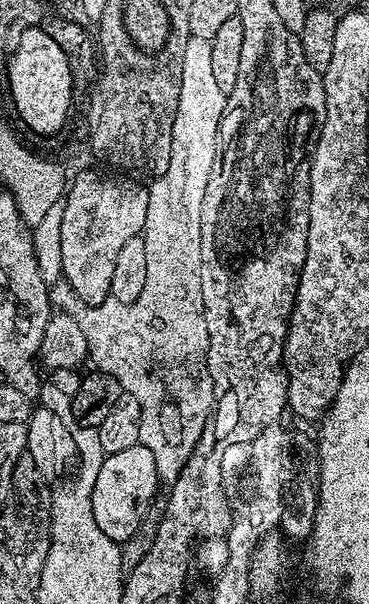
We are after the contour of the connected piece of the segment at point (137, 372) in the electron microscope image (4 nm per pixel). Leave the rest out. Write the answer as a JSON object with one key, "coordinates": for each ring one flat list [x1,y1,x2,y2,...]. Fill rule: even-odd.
{"coordinates":[[188,37,185,44,185,60,181,64,181,96,177,100,177,116,173,120,173,144,169,152,169,168,165,168,165,172,159,178,154,179,149,186,149,204,147,205,147,215,145,216,145,224,143,225,143,239,145,240,145,288,141,292,141,296,137,296,137,300,133,300,133,304,121,304,120,302,105,301,99,306,88,306,80,302,79,297,71,291,71,285,66,280,61,280,63,269,61,268,61,219,64,215,63,202,53,204,48,209,48,213,44,215,41,223,32,227,32,238,34,240,34,256,38,264,38,272,41,275,41,280,44,280,50,287,49,293,51,296,52,307,58,308,60,311,66,311,75,318,77,324,81,326,81,331,85,332,85,338,88,340,88,352,90,365,95,366,94,369,101,374,113,376,121,384,124,394,133,396,139,401,140,408,143,409,143,429,141,431,141,445,149,448,149,452,153,452,153,456,157,460,157,472,159,473,159,481,163,484,170,484,177,480,177,476,181,472,181,468,189,456,193,452,193,448,197,444,197,440,201,436,201,432,209,425,209,419,213,414,213,407,217,401,215,397,215,385,207,371,207,363,201,357,201,336,205,335,205,312,201,304,201,203,205,201,205,184,209,184,209,172,213,172,213,160,217,152,217,140,219,139,219,125,221,124,221,116,225,112,225,104,227,103,227,95,221,92,221,87,215,82,215,77,212,67,212,53,210,41,206,38],[175,186,179,186,179,190,183,194,175,194]]}

